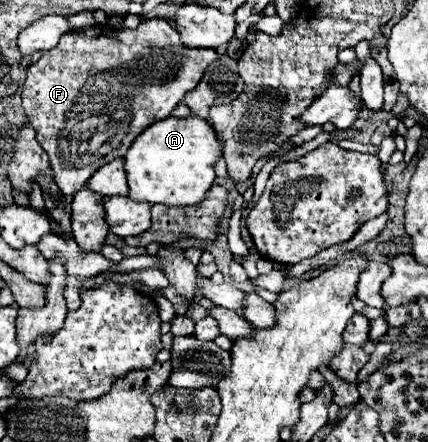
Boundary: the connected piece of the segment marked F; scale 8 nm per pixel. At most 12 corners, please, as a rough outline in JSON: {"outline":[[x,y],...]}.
{"outline":[[164,19],[68,31],[22,109],[64,195],[222,49]]}

